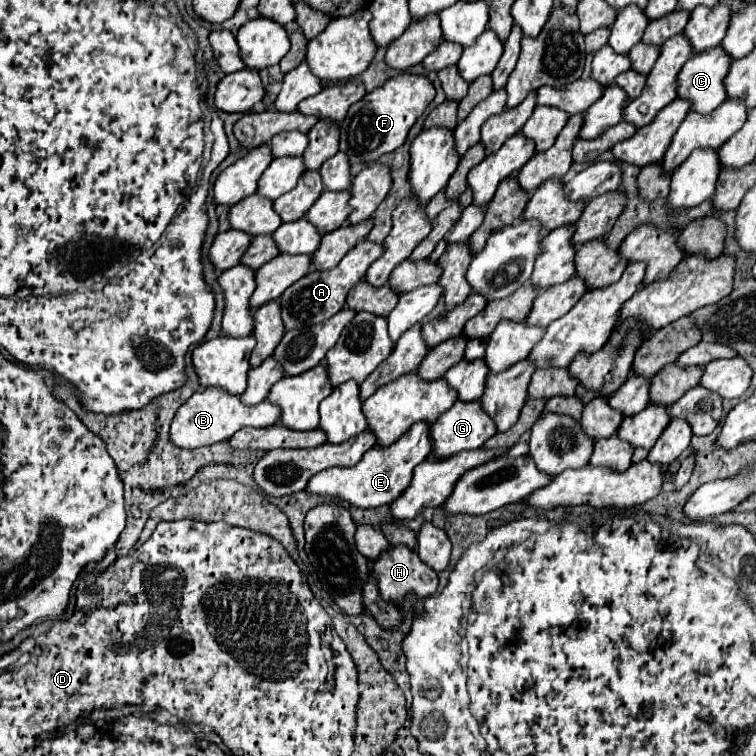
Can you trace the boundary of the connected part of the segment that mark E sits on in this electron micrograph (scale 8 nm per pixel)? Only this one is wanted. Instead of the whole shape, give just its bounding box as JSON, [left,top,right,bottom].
[305,421,429,509]

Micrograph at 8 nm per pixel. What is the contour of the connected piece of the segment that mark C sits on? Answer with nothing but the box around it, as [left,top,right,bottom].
[677,47,731,113]

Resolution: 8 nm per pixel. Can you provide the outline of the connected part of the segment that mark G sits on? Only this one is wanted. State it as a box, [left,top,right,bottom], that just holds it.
[431,401,497,459]

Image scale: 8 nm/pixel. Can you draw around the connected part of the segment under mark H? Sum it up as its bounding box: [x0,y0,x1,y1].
[373,547,437,601]

